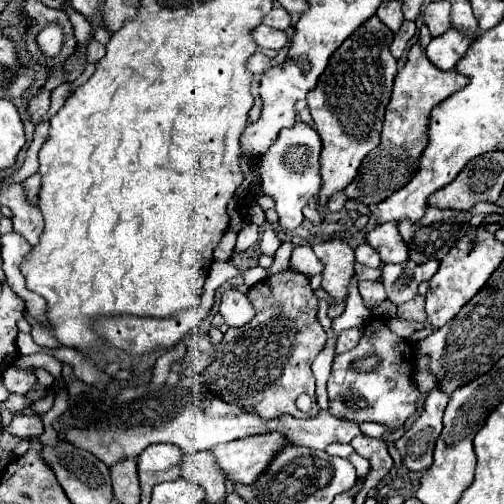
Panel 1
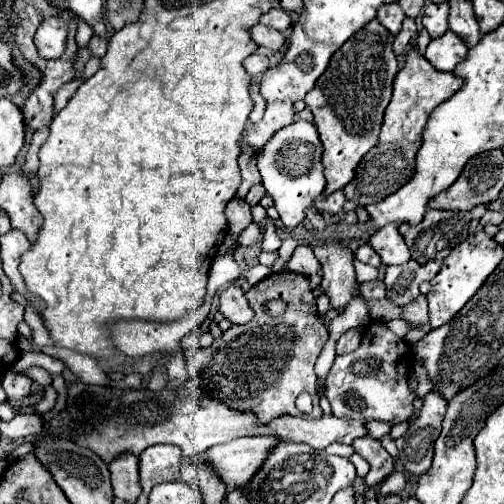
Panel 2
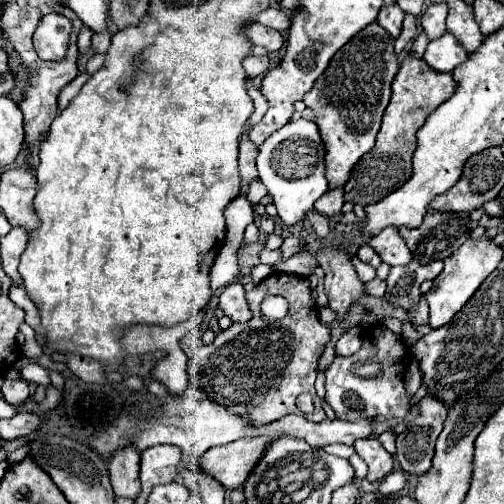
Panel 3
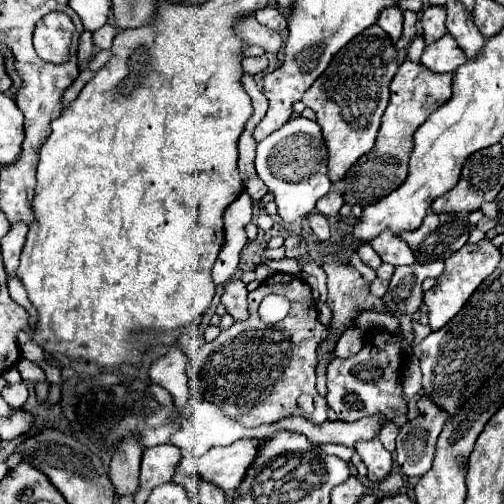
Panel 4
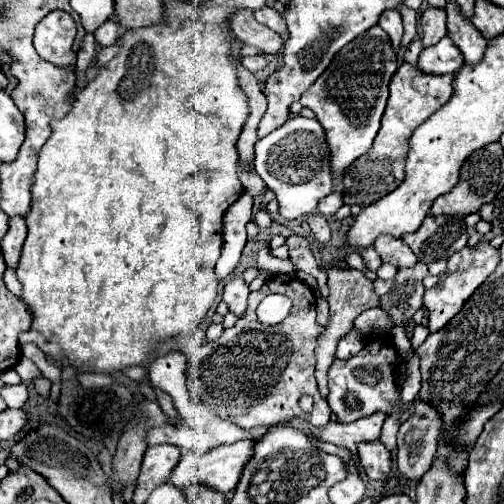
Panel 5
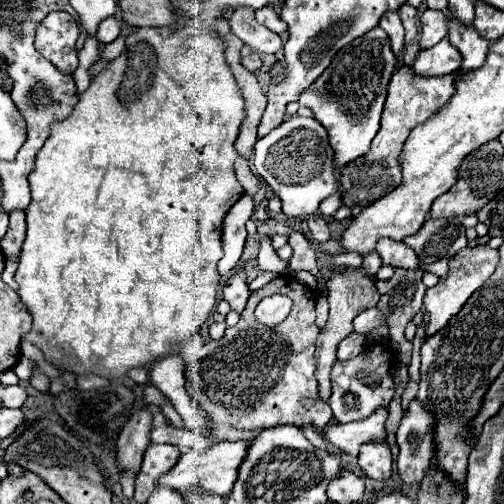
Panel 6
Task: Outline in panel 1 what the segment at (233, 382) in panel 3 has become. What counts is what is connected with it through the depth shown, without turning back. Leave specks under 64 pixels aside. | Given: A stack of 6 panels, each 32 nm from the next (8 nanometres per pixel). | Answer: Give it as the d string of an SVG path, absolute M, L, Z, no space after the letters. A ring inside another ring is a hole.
M288 268L280 274L268 276L266 280L254 284L248 290L248 298L256 308L256 316L242 328L230 328L224 334L220 344L214 344L206 354L188 354L186 356L186 374L198 374L204 380L204 386L212 390L214 396L228 400L230 404L240 404L246 408L256 408L264 420L278 418L282 414L290 414L296 418L308 416L308 412L300 412L296 408L296 398L300 394L308 394L314 400L314 376L310 370L312 360L322 352L326 344L326 334L318 322L318 298L310 288L308 276Z

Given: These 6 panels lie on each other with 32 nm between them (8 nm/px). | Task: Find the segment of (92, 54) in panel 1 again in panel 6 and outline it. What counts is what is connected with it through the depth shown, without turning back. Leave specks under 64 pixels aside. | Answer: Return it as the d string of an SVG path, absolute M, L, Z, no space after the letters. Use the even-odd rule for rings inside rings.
M110 16L110 18L106 18L106 20L100 24L100 28L98 28L98 32L96 32L96 38L98 38L98 42L102 42L102 44L110 44L110 42L114 42L114 40L118 38L118 34L120 34L120 22Z

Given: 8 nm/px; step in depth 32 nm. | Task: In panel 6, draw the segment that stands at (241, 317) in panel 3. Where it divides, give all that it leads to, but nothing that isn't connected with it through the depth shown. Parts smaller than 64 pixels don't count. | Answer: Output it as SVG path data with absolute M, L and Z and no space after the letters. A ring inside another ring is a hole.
M244 270L236 272L232 278L226 280L226 284L224 284L224 300L230 304L232 310L242 314L248 296L250 296L250 290L248 290L248 282L246 282L246 276L244 276Z

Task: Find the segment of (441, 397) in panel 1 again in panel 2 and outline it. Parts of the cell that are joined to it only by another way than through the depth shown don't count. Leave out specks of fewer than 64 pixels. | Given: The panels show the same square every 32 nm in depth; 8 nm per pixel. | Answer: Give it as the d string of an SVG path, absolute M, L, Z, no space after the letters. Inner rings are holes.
M428 392L418 418L408 426L408 432L396 440L400 462L410 474L424 474L434 456L434 442L442 430L446 398L438 392Z

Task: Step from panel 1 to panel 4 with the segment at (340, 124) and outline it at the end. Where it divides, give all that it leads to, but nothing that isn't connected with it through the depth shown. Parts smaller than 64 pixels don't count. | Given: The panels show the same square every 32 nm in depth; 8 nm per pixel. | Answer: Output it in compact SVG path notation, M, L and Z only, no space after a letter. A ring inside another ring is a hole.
M372 24L360 36L356 36L356 40L350 40L332 58L330 66L324 70L324 76L320 76L320 80L316 80L316 84L312 84L312 88L304 94L302 102L314 110L316 122L322 128L322 136L324 136L324 142L328 148L328 178L332 184L344 180L350 166L360 156L364 156L368 150L372 150L372 146L376 142L378 128L380 128L380 118L382 118L384 108L388 106L388 100L390 100L388 86L390 86L396 70L398 70L398 60L396 60L394 42L378 24Z

